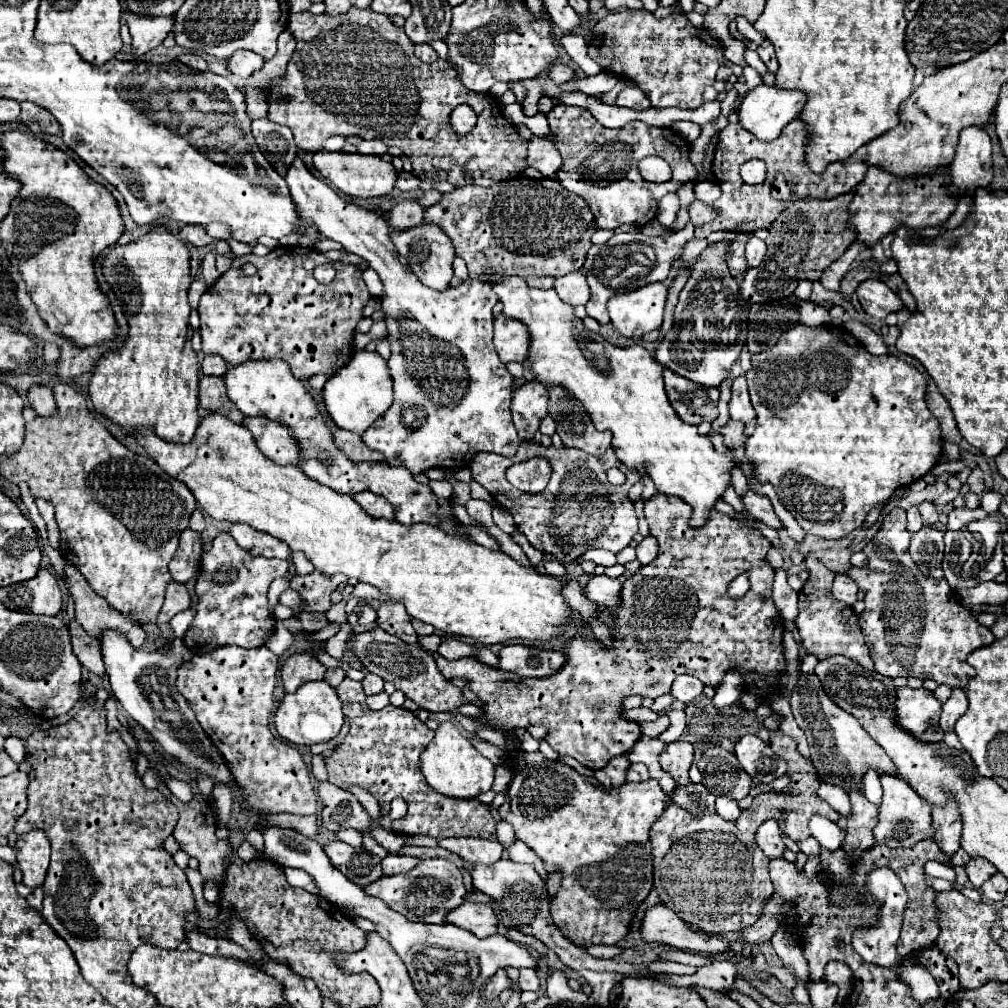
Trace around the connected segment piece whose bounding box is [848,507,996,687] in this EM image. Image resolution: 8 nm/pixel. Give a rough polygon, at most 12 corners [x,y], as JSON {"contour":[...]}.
{"contour":[[894,507],[848,575],[876,671],[966,687],[996,637],[918,573]]}

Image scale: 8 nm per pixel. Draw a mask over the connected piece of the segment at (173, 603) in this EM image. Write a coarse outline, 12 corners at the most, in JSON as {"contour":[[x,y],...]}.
{"contour":[[170,583],[158,615],[168,623],[176,613],[192,607],[188,589]]}

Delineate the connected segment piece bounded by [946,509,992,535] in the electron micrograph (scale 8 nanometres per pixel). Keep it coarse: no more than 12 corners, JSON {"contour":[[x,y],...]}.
{"contour":[[954,509],[946,535],[960,535],[970,521],[992,517],[982,509]]}

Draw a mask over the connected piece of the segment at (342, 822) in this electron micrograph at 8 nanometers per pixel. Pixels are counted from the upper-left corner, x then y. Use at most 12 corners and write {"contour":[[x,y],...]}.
{"contour":[[320,781],[322,825],[366,831],[370,817],[346,789]]}

